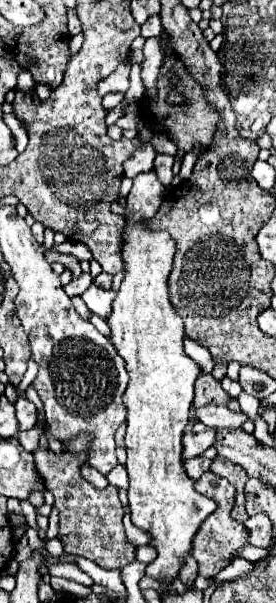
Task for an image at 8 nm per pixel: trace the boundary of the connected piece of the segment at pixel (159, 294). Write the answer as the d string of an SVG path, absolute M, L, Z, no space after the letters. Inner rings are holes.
M155 171L141 173L133 179L133 189L127 195L129 215L123 243L125 279L113 299L113 313L107 323L111 327L111 343L125 359L125 369L129 373L123 403L127 407L125 449L131 521L151 535L149 547L157 551L157 557L147 563L145 575L167 587L179 577L185 557L193 551L195 533L217 509L217 503L195 491L193 479L185 473L181 459L181 439L189 423L193 383L201 369L183 353L183 321L177 317L167 293L175 241L169 233L151 233L137 225L157 213L163 193L165 187L157 181Z

